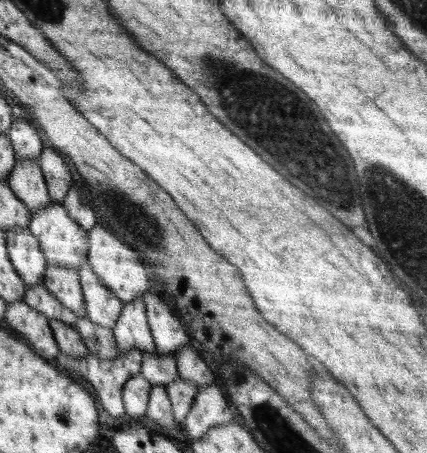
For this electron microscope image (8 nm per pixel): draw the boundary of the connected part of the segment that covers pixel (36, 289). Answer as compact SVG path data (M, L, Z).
M40 282L40 284L36 284L36 286L28 287L24 294L24 302L26 302L32 310L44 314L49 321L60 320L60 322L64 322L64 324L68 324L68 326L75 326L76 324L77 316L72 314L62 302L58 302L58 300L48 292L46 286L44 286L44 282Z

